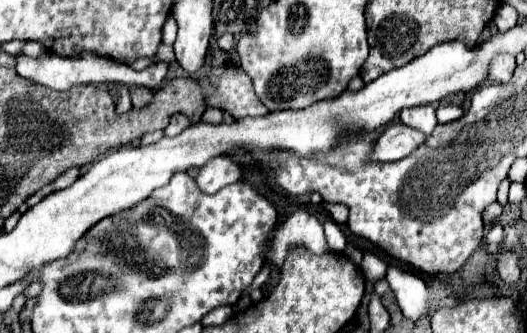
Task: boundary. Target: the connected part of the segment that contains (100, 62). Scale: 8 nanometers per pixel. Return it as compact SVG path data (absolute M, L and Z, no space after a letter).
M44 53L40 59L16 55L18 75L28 77L32 81L40 81L42 85L56 89L56 91L66 91L78 83L126 83L126 85L144 85L148 89L156 89L162 85L168 67L170 67L168 61L158 61L158 63L148 65L144 71L134 73L126 63L118 63L110 57L100 57L100 55L92 55L92 53L82 53L76 57L60 57L56 53Z

